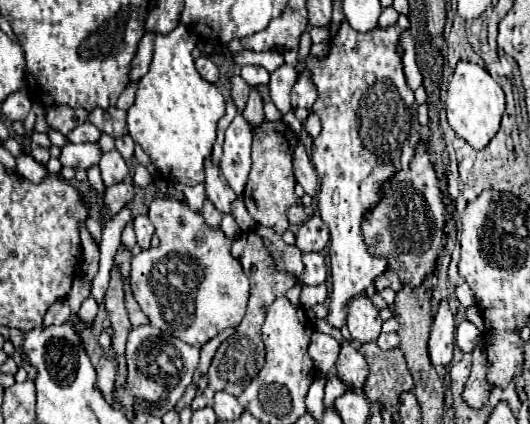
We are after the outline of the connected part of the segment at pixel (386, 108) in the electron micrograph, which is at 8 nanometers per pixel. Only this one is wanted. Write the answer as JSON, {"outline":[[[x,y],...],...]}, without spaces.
{"outline":[[[348,21],[340,25],[336,35],[330,39],[330,53],[324,59],[316,59],[308,55],[296,65],[298,75],[310,71],[310,79],[318,89],[318,99],[312,111],[322,119],[322,131],[312,141],[310,159],[318,177],[322,177],[322,185],[318,191],[318,209],[320,217],[330,227],[330,261],[332,261],[332,301],[328,307],[326,323],[340,329],[346,321],[346,303],[358,295],[358,289],[366,289],[374,283],[378,275],[386,271],[386,261],[382,257],[372,257],[366,251],[364,235],[360,233],[360,221],[364,219],[364,209],[370,209],[380,199],[376,193],[376,185],[386,181],[396,173],[396,169],[406,169],[412,159],[412,149],[416,141],[420,141],[420,123],[418,123],[418,103],[414,99],[414,91],[408,87],[402,67],[402,49],[400,39],[402,29],[398,23],[390,27],[374,27],[366,33],[358,33],[350,27]]]}

